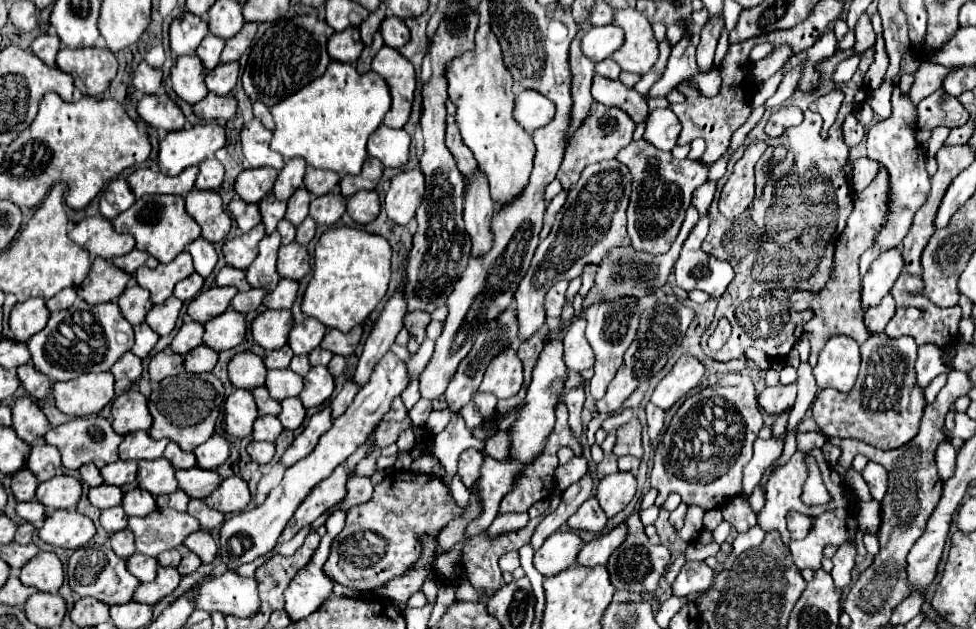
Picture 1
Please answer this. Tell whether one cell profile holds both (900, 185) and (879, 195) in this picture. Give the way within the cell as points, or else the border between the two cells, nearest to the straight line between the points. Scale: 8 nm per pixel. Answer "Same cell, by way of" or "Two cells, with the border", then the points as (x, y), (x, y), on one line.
Two cells, with the border (860, 273), (861, 255), (874, 246), (875, 237), (883, 230), (891, 210), (889, 172), (885, 166), (880, 166)

